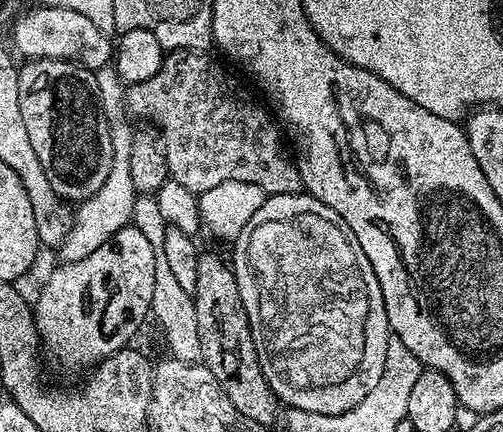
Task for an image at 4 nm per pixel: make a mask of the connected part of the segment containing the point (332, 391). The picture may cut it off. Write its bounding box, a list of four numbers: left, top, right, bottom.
[233,194,389,415]

